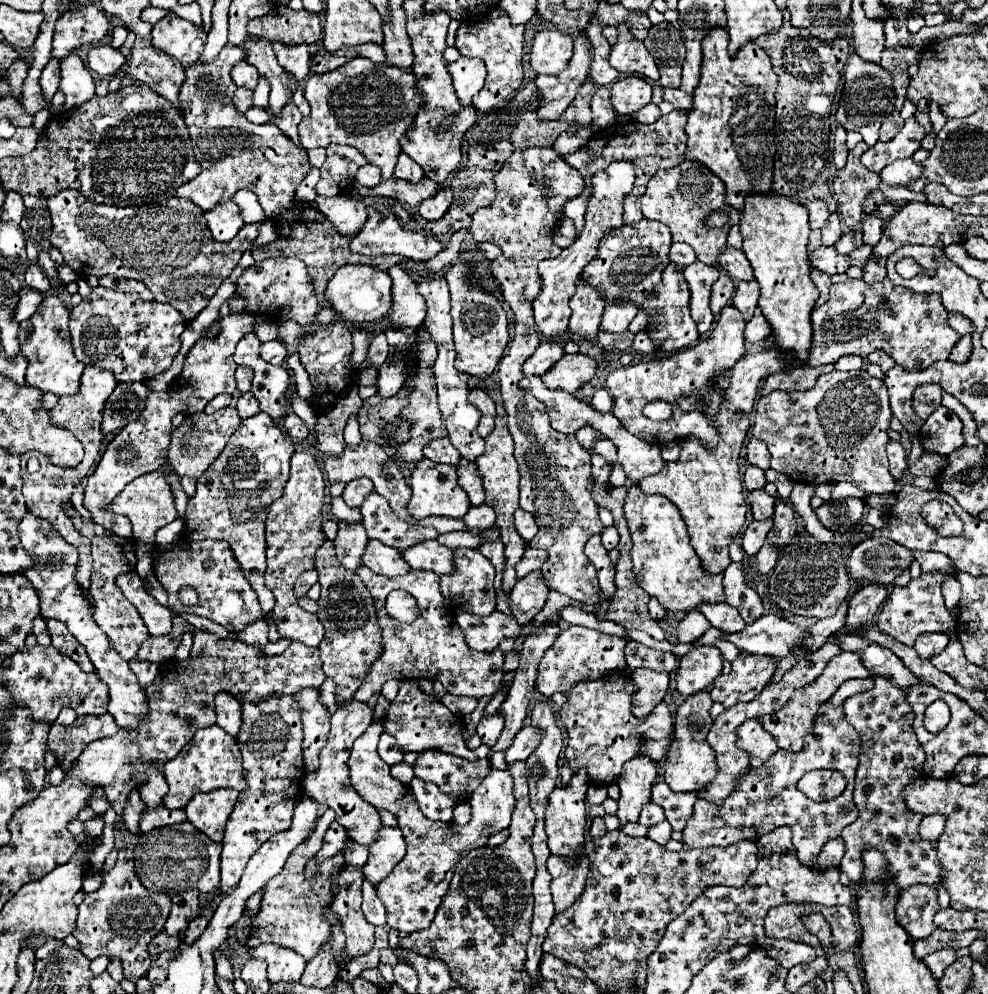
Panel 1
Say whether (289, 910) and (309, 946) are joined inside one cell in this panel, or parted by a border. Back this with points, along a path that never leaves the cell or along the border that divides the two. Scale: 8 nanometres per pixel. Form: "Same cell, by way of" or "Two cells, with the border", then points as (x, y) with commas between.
Same cell, by way of (301, 928)

